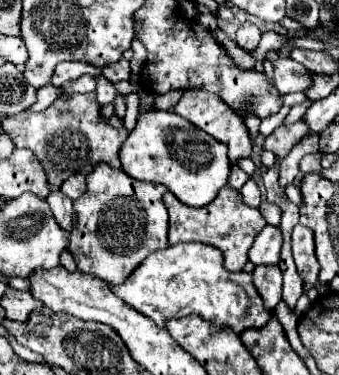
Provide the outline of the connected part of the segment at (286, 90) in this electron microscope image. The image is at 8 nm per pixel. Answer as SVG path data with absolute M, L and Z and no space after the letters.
M268 52L266 58L274 64L274 84L282 95L304 92L312 86L312 76L302 64L282 58L278 52Z

